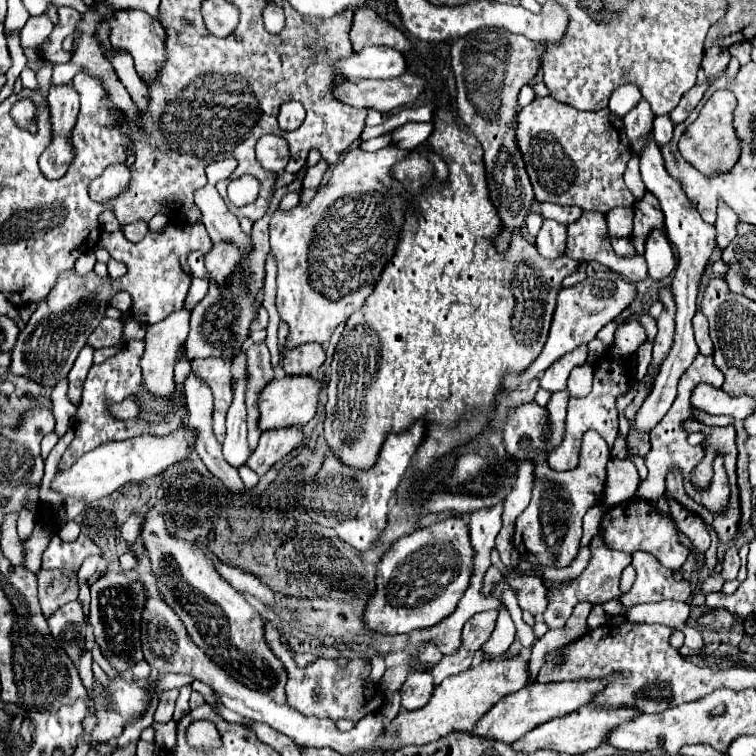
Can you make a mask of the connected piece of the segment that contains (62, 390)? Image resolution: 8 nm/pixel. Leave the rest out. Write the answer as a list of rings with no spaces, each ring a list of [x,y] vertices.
[[[61,379],[61,383],[57,383],[53,387],[53,393],[51,393],[51,401],[53,401],[53,415],[57,419],[57,425],[55,425],[55,431],[59,433],[59,437],[63,437],[67,433],[67,429],[73,425],[73,415],[77,411],[77,407],[69,401],[67,397],[67,389],[69,389],[69,379]]]

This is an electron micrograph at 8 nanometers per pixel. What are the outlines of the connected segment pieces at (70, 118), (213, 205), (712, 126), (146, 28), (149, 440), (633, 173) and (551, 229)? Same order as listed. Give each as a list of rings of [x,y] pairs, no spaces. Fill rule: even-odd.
[[[73,85],[51,87],[49,95],[51,111],[51,143],[39,157],[39,167],[49,179],[59,179],[67,173],[75,153],[71,145],[71,131],[79,113],[79,95]]]
[[[215,187],[197,189],[195,205],[201,211],[201,223],[213,241],[233,241],[241,251],[249,247],[249,235],[241,231],[239,219],[227,209]]]
[[[715,91],[699,111],[699,117],[687,127],[687,131],[679,139],[681,155],[705,175],[715,175],[717,171],[729,171],[733,163],[737,163],[739,141],[737,141],[737,135],[733,129],[733,117],[731,117],[735,105],[737,101],[731,91]]]
[[[127,9],[127,11],[119,11],[113,15],[111,19],[111,43],[117,47],[125,47],[133,61],[135,61],[135,71],[139,75],[141,81],[145,83],[153,83],[165,61],[167,61],[167,51],[165,51],[165,29],[159,21],[155,21],[151,15],[147,15],[145,11],[139,9]]]
[[[183,425],[177,433],[173,433],[169,437],[141,435],[137,439],[129,439],[129,441],[121,441],[121,443],[99,445],[97,449],[79,457],[73,467],[57,473],[51,483],[51,489],[63,495],[63,503],[69,497],[85,501],[85,503],[99,501],[99,499],[111,495],[113,491],[117,491],[119,487],[123,487],[125,483],[151,479],[151,477],[159,475],[163,469],[167,469],[169,465],[181,461],[187,455],[187,451],[191,449],[187,443],[189,433],[193,433],[193,431],[187,425]]]
[[[633,157],[627,165],[627,171],[625,171],[625,185],[633,193],[635,201],[639,201],[645,195],[645,187],[641,183],[641,175],[639,175],[637,167],[639,167],[639,161],[637,161],[637,157]]]
[[[545,219],[543,221],[543,227],[537,235],[537,251],[547,257],[547,259],[557,259],[561,255],[565,255],[565,245],[567,245],[567,227],[557,223],[557,221],[551,221],[551,219]]]

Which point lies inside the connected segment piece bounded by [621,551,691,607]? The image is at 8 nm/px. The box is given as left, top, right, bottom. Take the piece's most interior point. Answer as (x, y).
(653, 583)

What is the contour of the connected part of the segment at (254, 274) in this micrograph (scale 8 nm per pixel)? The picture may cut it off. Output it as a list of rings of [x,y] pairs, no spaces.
[[[295,177],[295,181],[291,185],[281,187],[273,193],[273,199],[269,203],[267,213],[253,223],[251,251],[247,255],[241,253],[239,265],[231,273],[227,283],[225,285],[211,283],[203,301],[191,311],[191,333],[189,333],[187,345],[185,345],[189,359],[221,357],[221,359],[233,361],[243,351],[243,343],[249,339],[249,329],[251,329],[251,323],[255,321],[257,309],[259,309],[257,291],[261,291],[263,283],[265,283],[265,259],[269,253],[269,231],[267,231],[269,219],[275,211],[275,203],[279,203],[285,193],[297,191],[297,189],[301,189],[301,177]]]

